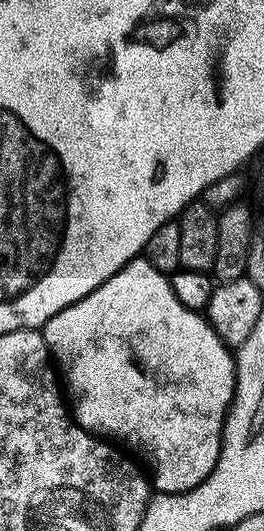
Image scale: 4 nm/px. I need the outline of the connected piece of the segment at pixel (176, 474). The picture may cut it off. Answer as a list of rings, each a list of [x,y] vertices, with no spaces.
[[[140,256],[128,264],[124,270],[117,272],[117,276],[110,278],[101,288],[97,288],[92,294],[85,296],[85,300],[81,300],[76,306],[65,308],[65,312],[53,316],[53,320],[49,320],[49,324],[43,327],[41,333],[44,340],[47,341],[47,347],[51,349],[52,359],[61,371],[66,393],[70,397],[71,394],[75,397],[76,406],[73,406],[73,414],[84,430],[104,440],[111,439],[116,443],[124,442],[124,444],[119,444],[126,447],[136,459],[144,458],[148,466],[146,469],[153,479],[154,489],[159,494],[187,494],[191,490],[196,490],[205,480],[209,480],[209,476],[217,468],[217,460],[223,451],[223,429],[227,423],[227,414],[235,399],[237,358],[217,336],[217,332],[202,313],[185,308],[185,304],[181,304],[181,300],[177,300],[168,275],[157,272],[157,268],[153,268],[153,264],[149,264],[146,257]]]

